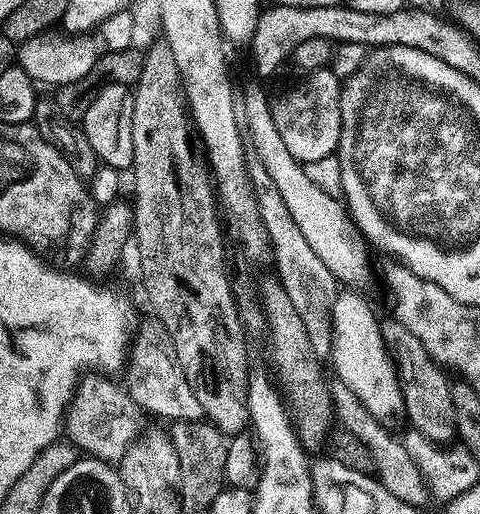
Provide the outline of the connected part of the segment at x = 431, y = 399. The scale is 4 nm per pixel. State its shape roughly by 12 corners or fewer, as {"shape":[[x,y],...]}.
{"shape":[[380,320],[415,431],[455,441],[452,384],[426,346]]}

